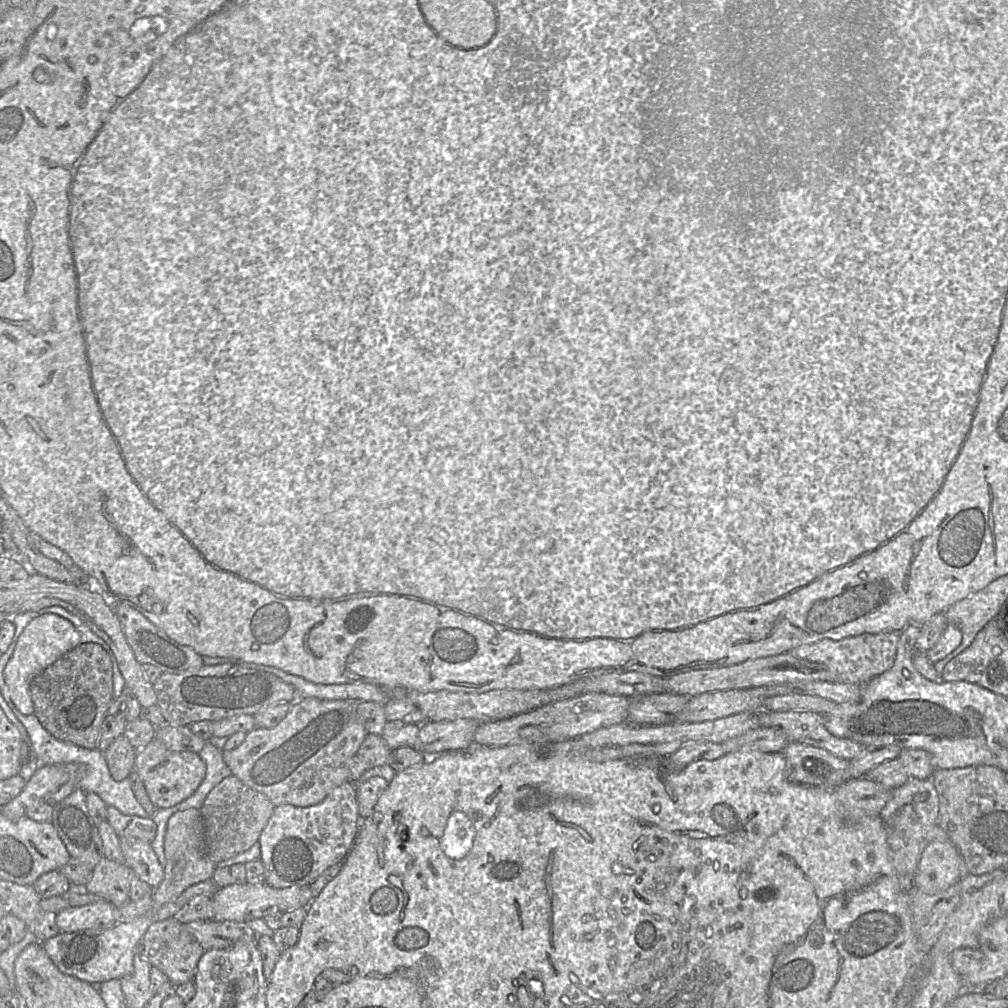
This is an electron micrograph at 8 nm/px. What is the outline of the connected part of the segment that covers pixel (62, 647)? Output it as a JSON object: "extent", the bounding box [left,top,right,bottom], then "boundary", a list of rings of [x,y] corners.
{"extent":[4,613,81,714],"boundary":[[[46,613],[37,616],[25,627],[4,669],[4,679],[9,687],[11,699],[22,714],[34,713],[30,696],[31,681],[58,658],[81,643],[80,634],[75,626],[56,614]]]}

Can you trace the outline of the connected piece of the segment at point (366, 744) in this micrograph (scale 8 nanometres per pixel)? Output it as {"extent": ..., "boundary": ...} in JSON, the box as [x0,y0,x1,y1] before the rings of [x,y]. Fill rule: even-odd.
{"extent":[350,733,392,784],"boundary":[[[368,733],[351,759],[350,782],[357,784],[365,771],[388,765],[392,751],[382,736]]]}

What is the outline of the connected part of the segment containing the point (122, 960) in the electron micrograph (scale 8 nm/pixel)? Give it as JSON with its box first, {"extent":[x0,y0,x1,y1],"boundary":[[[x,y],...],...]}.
{"extent":[40,915,153,983],"boundary":[[[145,915],[129,922],[115,923],[106,929],[60,932],[40,943],[62,973],[88,983],[102,983],[115,978],[121,979],[133,972],[135,948],[141,944],[144,934],[153,922],[150,915]]]}

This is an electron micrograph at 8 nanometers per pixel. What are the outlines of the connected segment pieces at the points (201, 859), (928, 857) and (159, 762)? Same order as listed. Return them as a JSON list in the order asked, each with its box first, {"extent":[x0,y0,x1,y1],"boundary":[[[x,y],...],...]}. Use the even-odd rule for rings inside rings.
[{"extent":[152,808,216,911],"boundary":[[[188,808],[170,816],[164,838],[164,852],[166,858],[164,877],[152,894],[156,911],[176,899],[191,885],[211,879],[216,869],[216,865],[205,854],[204,821],[200,809]]]},{"extent":[914,842,961,895],"boundary":[[[930,842],[922,852],[914,875],[914,886],[933,895],[948,889],[961,877],[961,855],[952,842]]]},{"extent":[135,737,206,809],"boundary":[[[154,737],[139,749],[135,759],[135,770],[143,781],[151,801],[161,809],[172,807],[192,795],[205,778],[206,764],[199,753],[171,751]]]}]

